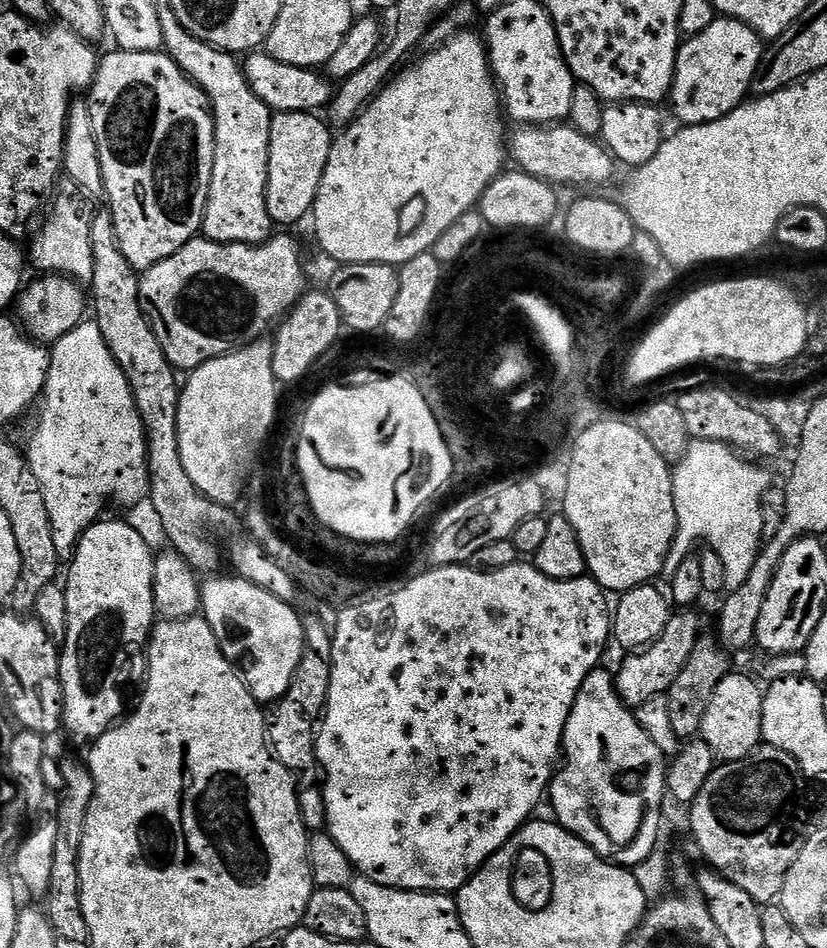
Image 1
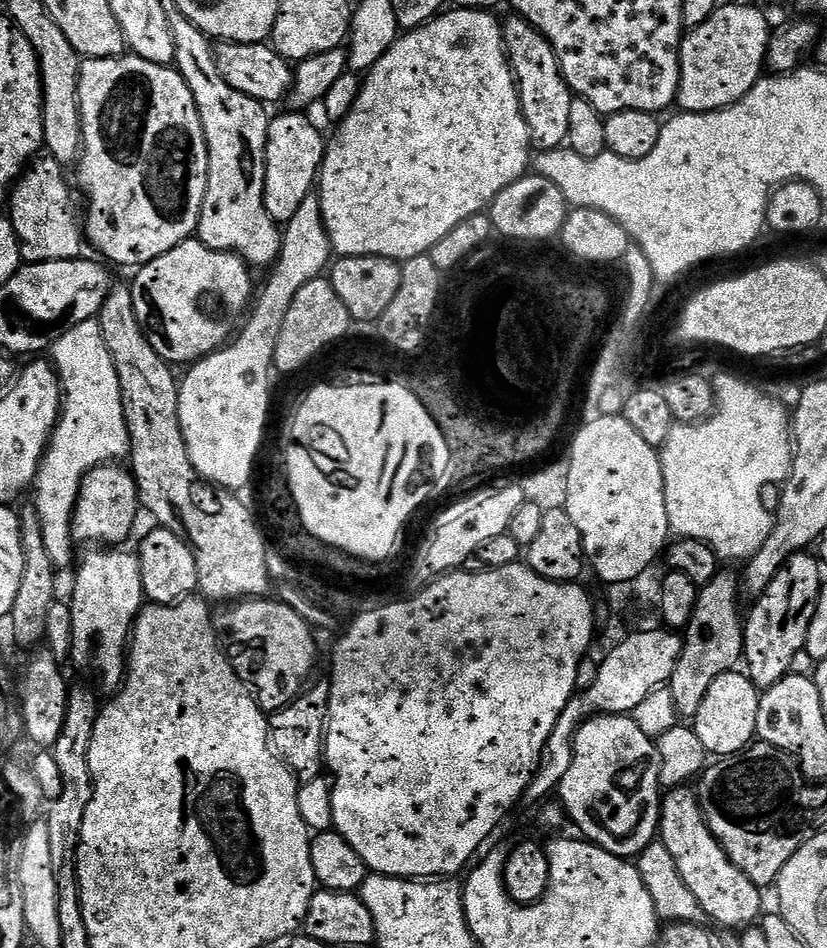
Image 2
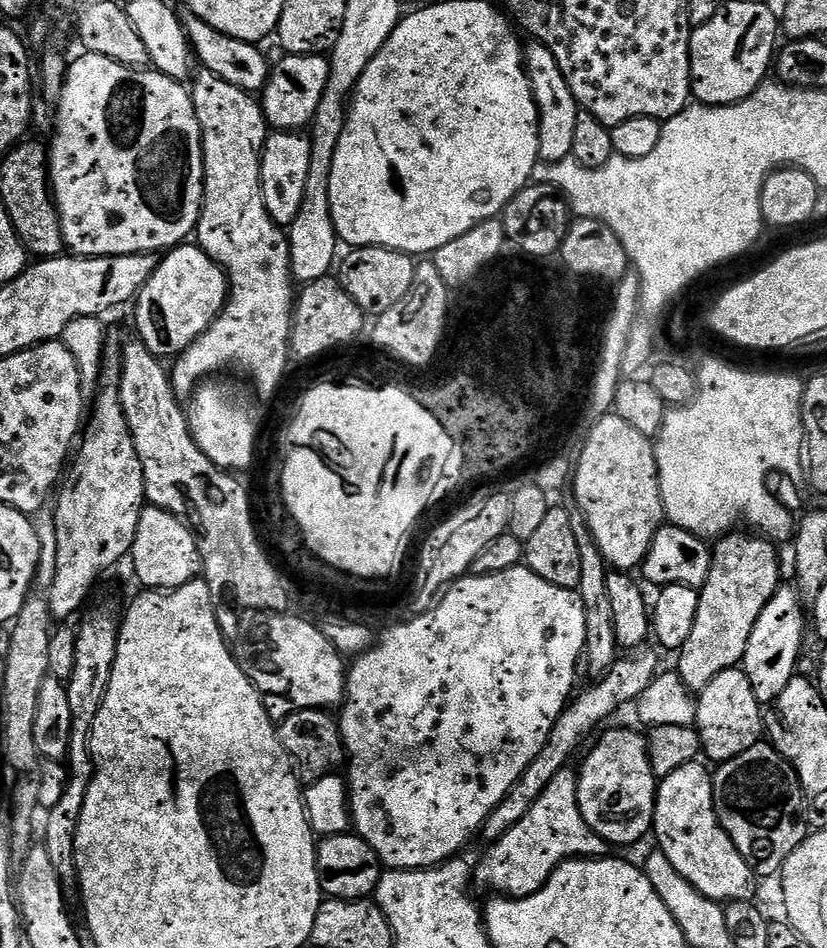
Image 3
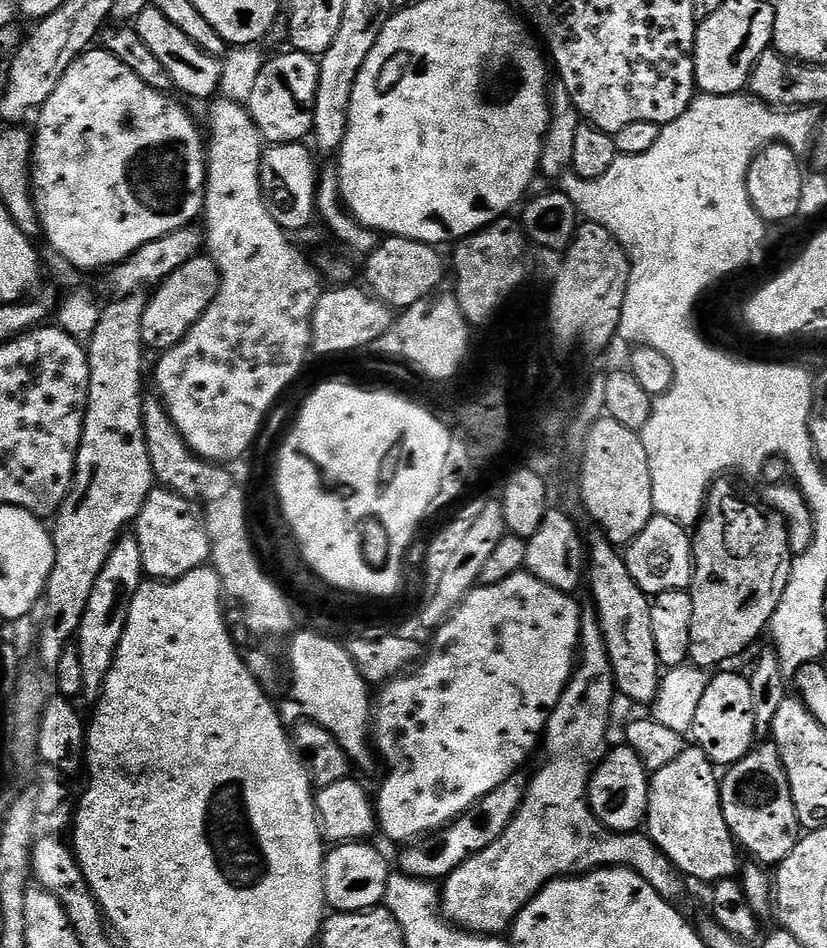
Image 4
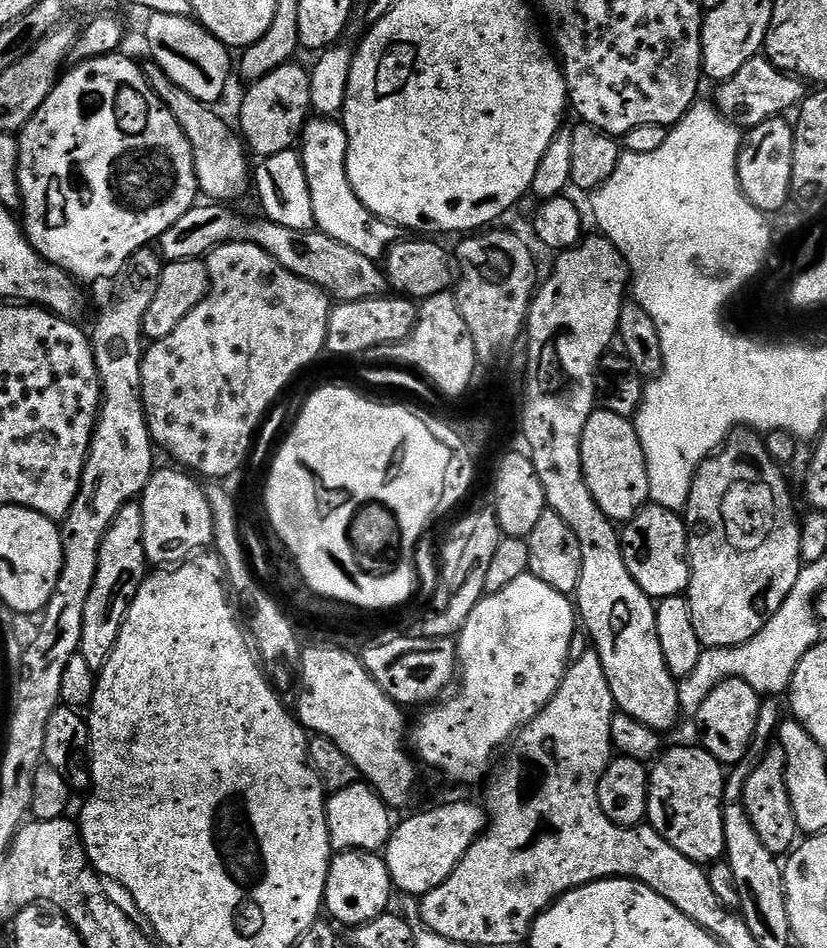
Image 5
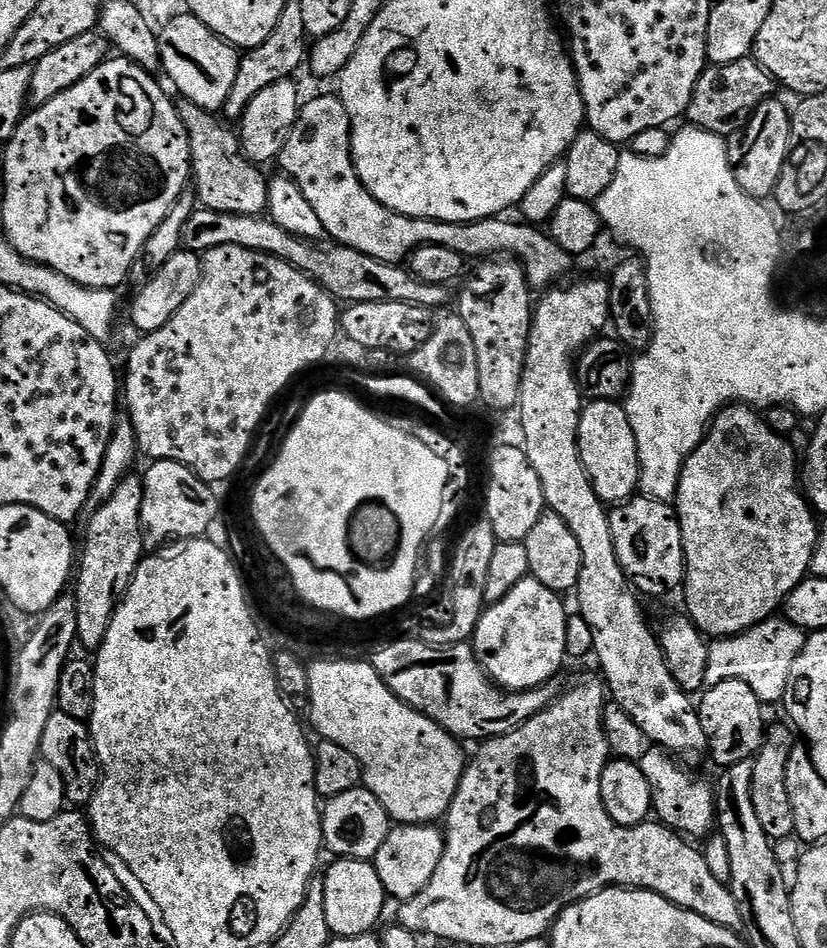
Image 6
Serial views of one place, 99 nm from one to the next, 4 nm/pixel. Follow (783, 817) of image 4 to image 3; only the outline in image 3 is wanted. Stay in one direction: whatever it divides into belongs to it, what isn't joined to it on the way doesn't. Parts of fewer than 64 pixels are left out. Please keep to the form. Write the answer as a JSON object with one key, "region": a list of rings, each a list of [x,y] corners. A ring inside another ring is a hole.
{"region":[[[761,742],[723,761],[717,768],[720,769],[712,772],[712,785],[722,830],[730,834],[734,846],[738,846],[738,854],[746,858],[757,877],[775,877],[786,858],[798,850],[810,832],[806,823],[806,797],[796,767],[771,743]]]}

